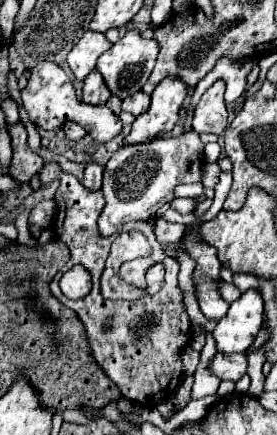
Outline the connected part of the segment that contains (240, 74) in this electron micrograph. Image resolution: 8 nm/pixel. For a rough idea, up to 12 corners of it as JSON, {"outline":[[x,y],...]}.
{"outline":[[220,59],[196,86],[184,133],[204,92],[219,78],[226,81],[226,103],[236,101],[256,59]]}

